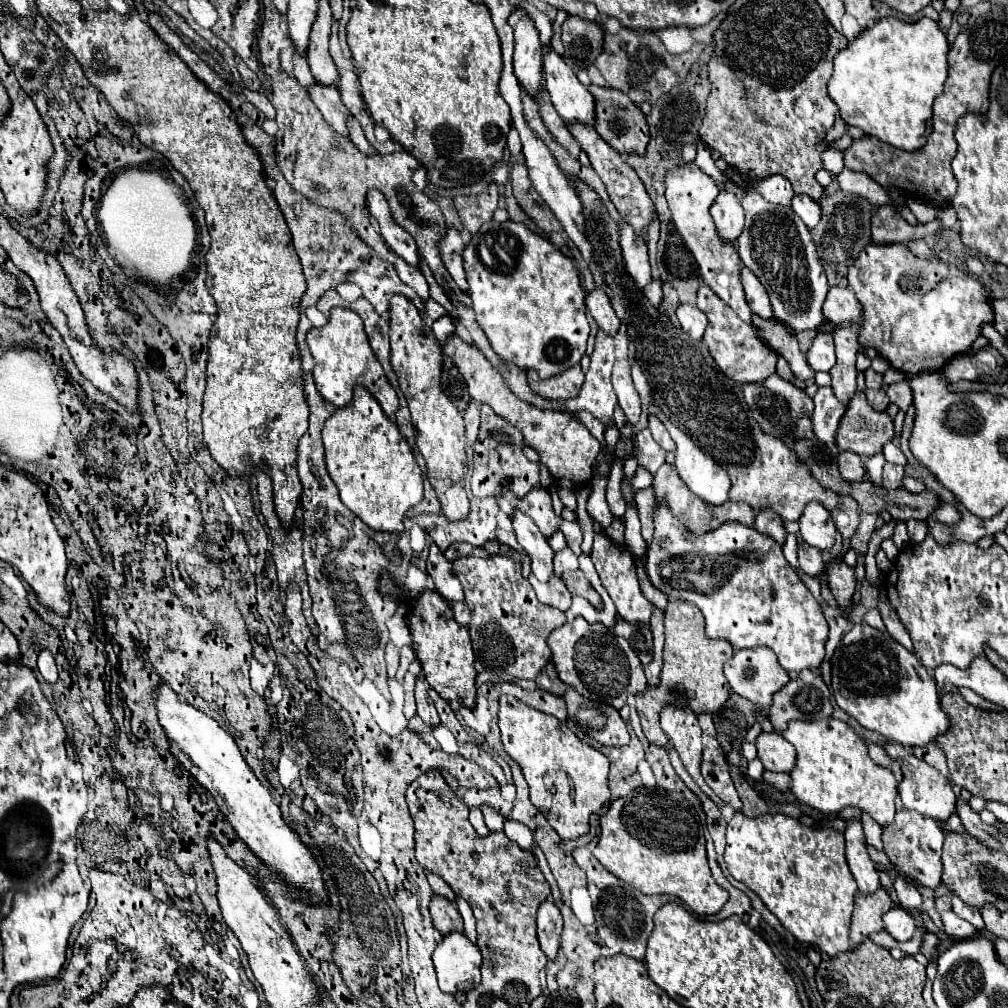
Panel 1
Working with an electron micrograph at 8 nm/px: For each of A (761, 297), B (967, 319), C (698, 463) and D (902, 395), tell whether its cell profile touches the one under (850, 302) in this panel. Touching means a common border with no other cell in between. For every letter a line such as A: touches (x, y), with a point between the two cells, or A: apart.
A: apart
B: touches (859, 302)
C: apart
D: apart

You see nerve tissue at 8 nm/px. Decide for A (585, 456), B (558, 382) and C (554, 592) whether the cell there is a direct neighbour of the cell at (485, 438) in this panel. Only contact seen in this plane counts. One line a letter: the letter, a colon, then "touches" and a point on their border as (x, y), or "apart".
A: touches (505, 419)
B: apart
C: apart

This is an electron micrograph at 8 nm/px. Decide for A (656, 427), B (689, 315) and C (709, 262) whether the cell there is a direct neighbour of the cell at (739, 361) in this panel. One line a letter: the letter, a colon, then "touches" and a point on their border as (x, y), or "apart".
A: apart
B: touches (706, 317)
C: touches (725, 302)

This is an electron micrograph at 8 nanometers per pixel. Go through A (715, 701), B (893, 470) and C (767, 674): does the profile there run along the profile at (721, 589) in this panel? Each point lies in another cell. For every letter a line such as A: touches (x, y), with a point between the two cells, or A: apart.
A: touches (701, 618)
B: apart
C: touches (770, 649)

